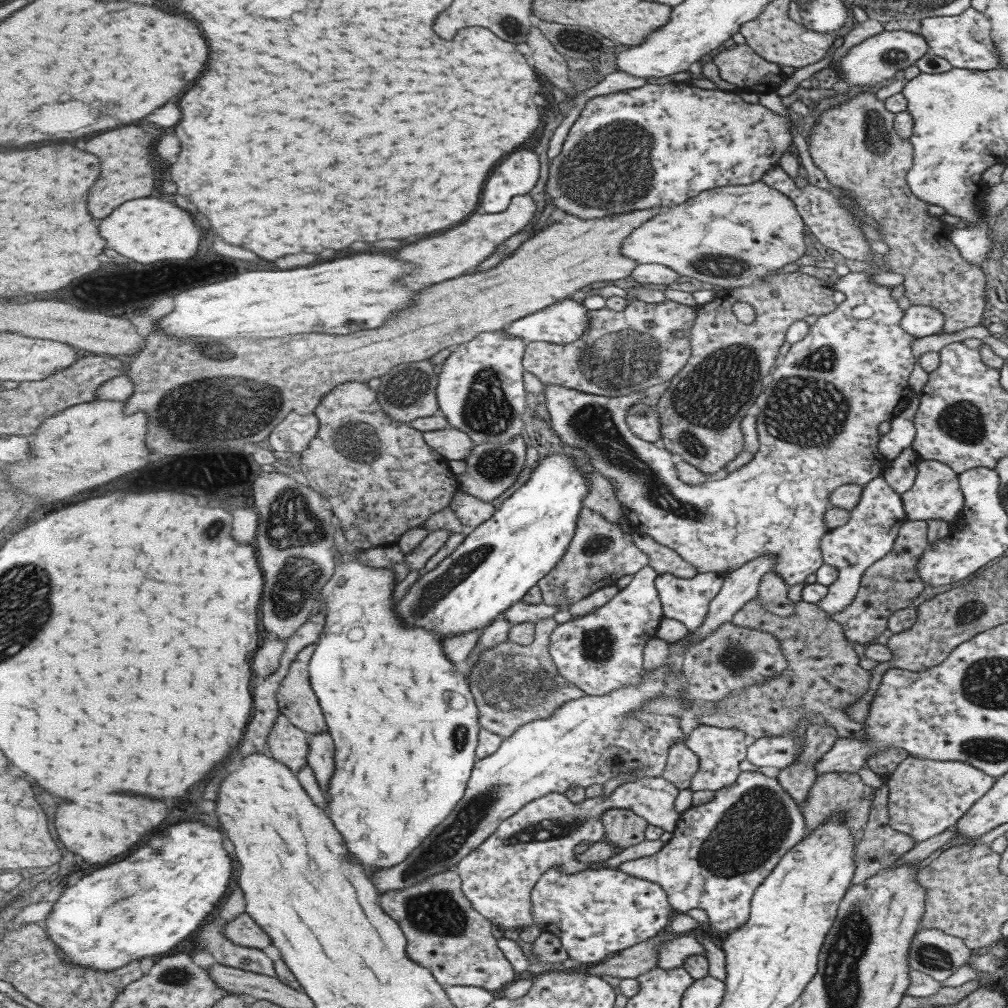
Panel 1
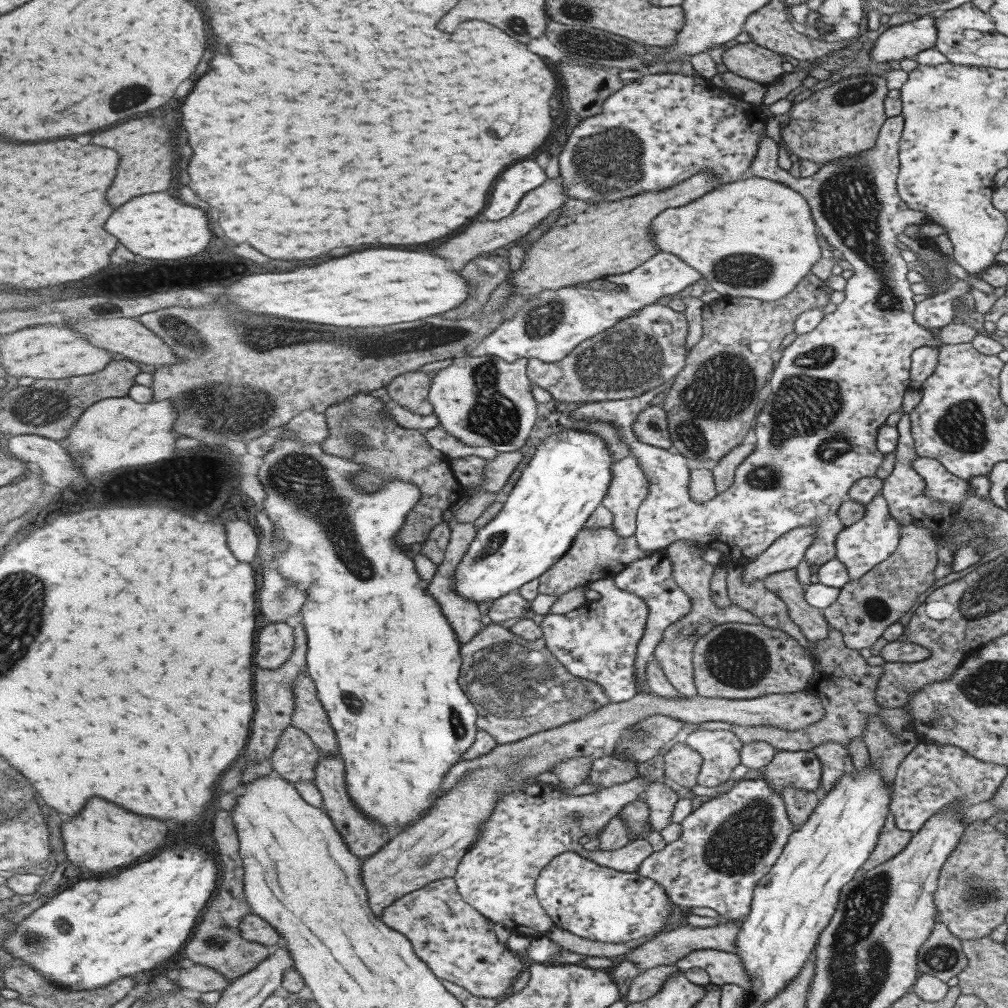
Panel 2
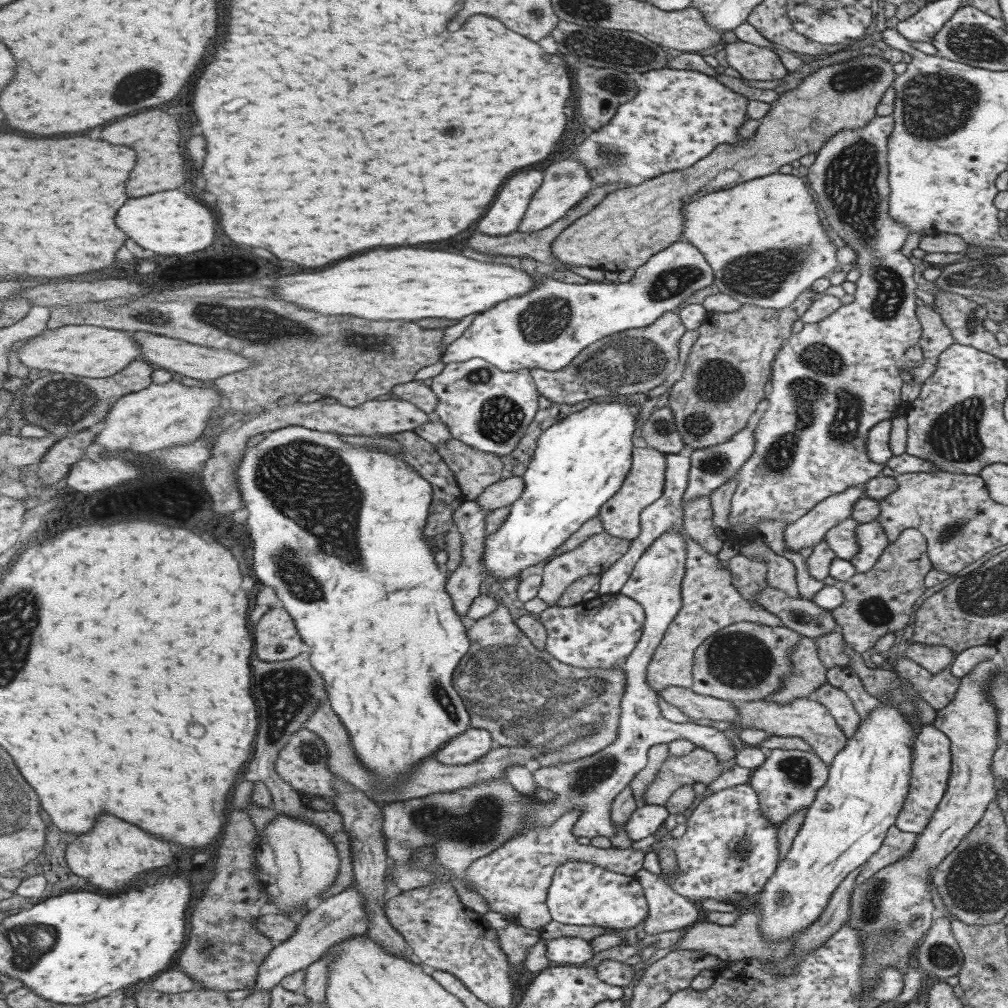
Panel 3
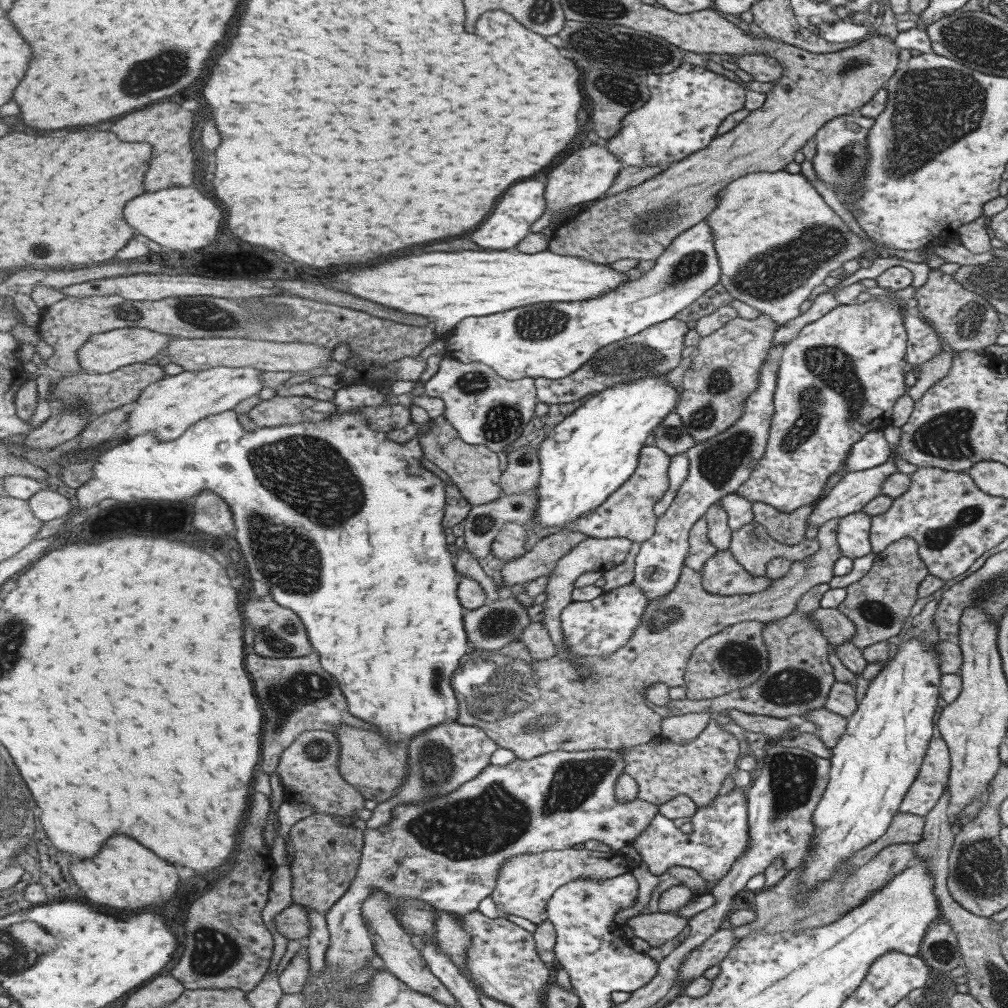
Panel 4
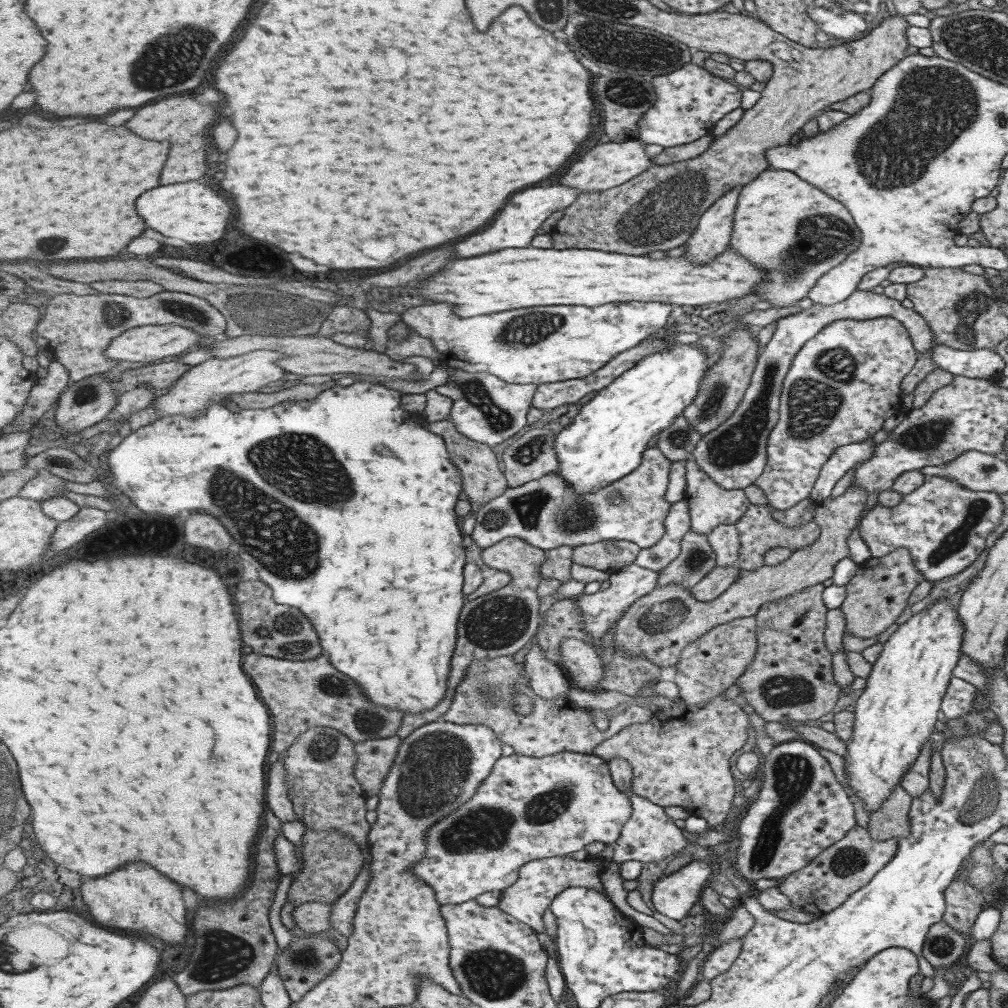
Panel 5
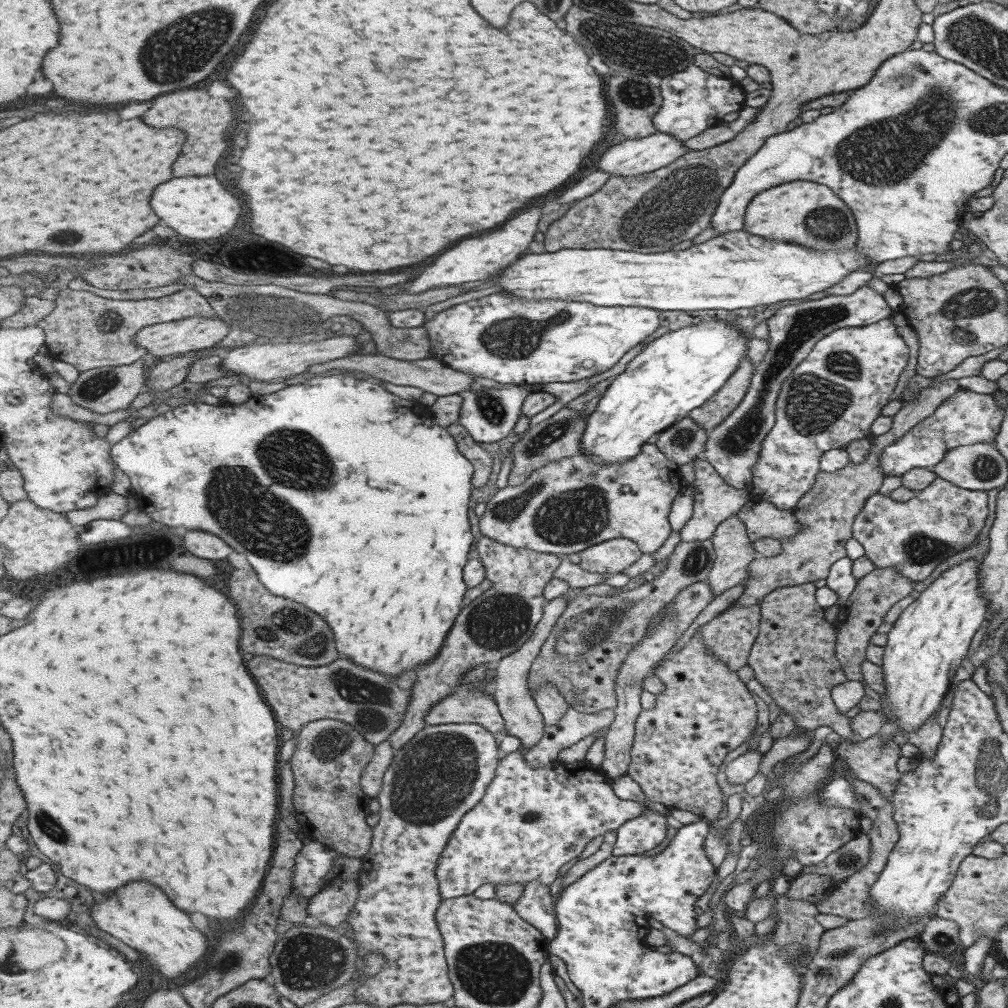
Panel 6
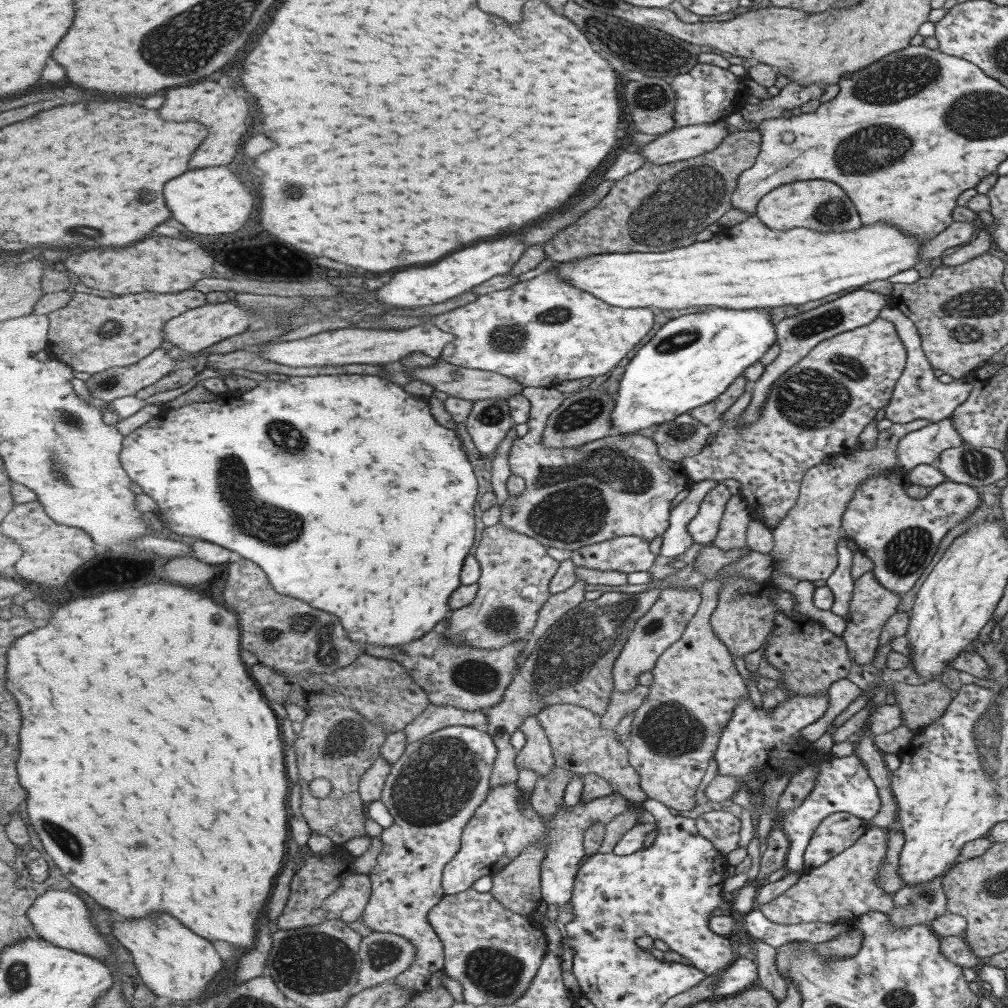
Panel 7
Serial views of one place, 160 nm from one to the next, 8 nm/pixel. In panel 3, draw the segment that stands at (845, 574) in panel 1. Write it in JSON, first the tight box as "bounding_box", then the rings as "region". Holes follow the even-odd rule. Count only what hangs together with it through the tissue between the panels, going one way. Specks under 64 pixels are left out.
{"bounding_box":[848,520,888,573],"region":[[[876,520],[859,523],[854,531],[858,553],[848,558],[848,563],[854,568],[855,573],[865,573],[877,562],[878,556],[888,545],[888,540]]]}

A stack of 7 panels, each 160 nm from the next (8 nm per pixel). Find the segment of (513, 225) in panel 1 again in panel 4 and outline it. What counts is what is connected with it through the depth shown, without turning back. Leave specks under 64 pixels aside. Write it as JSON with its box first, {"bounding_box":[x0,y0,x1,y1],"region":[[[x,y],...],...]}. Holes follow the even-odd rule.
{"bounding_box":[530,145,625,233],"region":[[[593,145],[571,154],[563,164],[553,168],[553,178],[549,170],[549,182],[546,184],[546,211],[541,219],[530,227],[533,233],[542,232],[550,226],[553,214],[567,206],[577,206],[583,203],[591,203],[601,198],[614,185],[617,175],[625,168],[624,164],[605,146]]]}

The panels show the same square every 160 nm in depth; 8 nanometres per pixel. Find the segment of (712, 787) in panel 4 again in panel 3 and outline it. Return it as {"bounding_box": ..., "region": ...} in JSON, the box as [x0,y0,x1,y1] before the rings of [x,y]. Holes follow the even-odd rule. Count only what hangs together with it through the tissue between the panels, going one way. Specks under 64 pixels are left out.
{"bounding_box":[647,746,733,807],"region":[[[700,746],[695,747],[687,756],[671,755],[661,767],[654,783],[648,788],[647,802],[665,807],[678,788],[683,785],[702,788],[733,766],[733,758],[718,762],[713,752],[707,752]]]}

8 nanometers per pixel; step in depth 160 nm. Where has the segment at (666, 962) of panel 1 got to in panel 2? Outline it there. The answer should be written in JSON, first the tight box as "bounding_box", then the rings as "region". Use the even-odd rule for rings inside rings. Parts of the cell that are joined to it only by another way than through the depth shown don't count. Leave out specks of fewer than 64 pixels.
{"bounding_box":[677,950,751,994],"region":[[[695,950],[677,963],[681,971],[701,968],[708,974],[709,983],[715,985],[731,984],[739,986],[746,994],[751,992],[751,981],[745,973],[741,959],[735,954],[715,950]]]}

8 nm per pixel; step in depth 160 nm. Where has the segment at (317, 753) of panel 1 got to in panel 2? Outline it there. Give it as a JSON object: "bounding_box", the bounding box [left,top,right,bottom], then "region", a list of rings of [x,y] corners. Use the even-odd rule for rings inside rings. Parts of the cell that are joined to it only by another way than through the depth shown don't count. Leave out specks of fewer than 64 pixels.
{"bounding_box":[315,755,393,862],"region":[[[327,755],[319,759],[316,768],[315,783],[324,796],[324,809],[343,835],[351,850],[365,862],[370,856],[376,855],[393,837],[393,830],[383,826],[380,822],[370,820],[368,816],[356,806],[346,787],[346,766],[342,755]]]}

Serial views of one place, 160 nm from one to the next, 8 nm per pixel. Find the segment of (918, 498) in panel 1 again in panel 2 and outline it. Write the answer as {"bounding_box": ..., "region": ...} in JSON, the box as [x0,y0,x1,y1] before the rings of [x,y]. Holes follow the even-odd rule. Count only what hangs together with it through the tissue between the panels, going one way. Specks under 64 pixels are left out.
{"bounding_box":[911,457,968,505],"region":[[[916,457],[911,461],[911,468],[925,483],[923,495],[935,503],[959,505],[966,497],[968,482],[947,472],[937,460]]]}

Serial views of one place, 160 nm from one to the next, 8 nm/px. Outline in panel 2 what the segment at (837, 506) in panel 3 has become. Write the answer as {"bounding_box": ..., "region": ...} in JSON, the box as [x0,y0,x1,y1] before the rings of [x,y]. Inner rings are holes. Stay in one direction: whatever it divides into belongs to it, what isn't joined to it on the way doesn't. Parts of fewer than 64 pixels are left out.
{"bounding_box":[741,525,813,581],"region":[[[813,525],[787,531],[754,559],[742,563],[741,581],[762,581],[772,573],[795,568],[813,537]]]}

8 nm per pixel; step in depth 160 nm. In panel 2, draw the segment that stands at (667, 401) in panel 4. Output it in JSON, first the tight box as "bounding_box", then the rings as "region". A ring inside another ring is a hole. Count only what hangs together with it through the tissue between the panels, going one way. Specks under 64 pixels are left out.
{"bounding_box":[455,429,615,608],"region":[[[574,429],[553,434],[551,438],[543,440],[541,446],[536,446],[536,452],[522,477],[503,503],[502,512],[486,527],[478,529],[474,542],[459,561],[455,574],[456,592],[486,608],[502,596],[519,592],[533,580],[540,580],[545,572],[557,564],[574,546],[574,540],[583,527],[589,525],[588,521],[601,506],[613,484],[615,464],[607,447],[600,437]]]}

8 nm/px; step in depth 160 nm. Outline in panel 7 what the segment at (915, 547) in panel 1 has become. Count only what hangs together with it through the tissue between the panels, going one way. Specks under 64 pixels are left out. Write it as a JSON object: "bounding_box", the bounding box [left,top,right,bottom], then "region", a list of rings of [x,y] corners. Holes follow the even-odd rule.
{"bounding_box":[841,571,900,664],"region":[[[871,571],[859,576],[854,580],[852,587],[852,597],[848,606],[845,620],[845,629],[842,632],[841,639],[847,649],[848,656],[857,664],[867,664],[872,662],[878,644],[880,630],[888,616],[896,611],[896,606],[900,601],[900,594],[889,592],[883,586],[879,585],[873,578]]]}

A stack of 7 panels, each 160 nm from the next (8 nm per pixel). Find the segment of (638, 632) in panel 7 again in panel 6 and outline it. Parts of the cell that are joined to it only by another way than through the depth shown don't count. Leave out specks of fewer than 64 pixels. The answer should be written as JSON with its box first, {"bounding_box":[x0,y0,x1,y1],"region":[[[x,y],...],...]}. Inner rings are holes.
{"bounding_box":[601,581,714,781],"region":[[[705,581],[695,582],[681,591],[670,604],[663,608],[666,616],[662,618],[662,622],[658,622],[656,628],[652,628],[652,632],[648,632],[648,635],[640,640],[640,644],[636,646],[634,652],[628,656],[626,663],[620,668],[618,686],[616,686],[619,702],[616,708],[615,721],[608,728],[608,733],[605,736],[605,757],[601,764],[601,768],[611,776],[613,781],[618,777],[627,775],[632,763],[636,724],[644,709],[642,707],[642,694],[645,691],[645,679],[655,670],[655,666],[665,658],[669,650],[677,644],[677,640],[683,636],[685,630],[692,626],[695,622],[695,616],[713,598],[714,594],[711,593],[711,588],[705,584]]]}

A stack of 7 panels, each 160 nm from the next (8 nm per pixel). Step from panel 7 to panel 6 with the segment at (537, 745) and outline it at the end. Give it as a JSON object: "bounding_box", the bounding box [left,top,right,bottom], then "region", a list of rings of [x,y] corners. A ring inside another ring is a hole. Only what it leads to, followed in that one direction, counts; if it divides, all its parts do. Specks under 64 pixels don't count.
{"bounding_box":[490,596,570,750],"region":[[[562,596],[546,603],[541,622],[534,630],[532,637],[517,652],[497,662],[496,679],[493,682],[493,686],[490,687],[490,692],[493,693],[494,698],[498,701],[509,734],[520,738],[523,746],[529,750],[543,738],[546,727],[543,713],[540,711],[537,700],[532,695],[528,685],[530,684],[530,670],[534,660],[540,655],[542,646],[551,638],[554,627],[566,611],[567,603],[570,603],[570,600]]]}

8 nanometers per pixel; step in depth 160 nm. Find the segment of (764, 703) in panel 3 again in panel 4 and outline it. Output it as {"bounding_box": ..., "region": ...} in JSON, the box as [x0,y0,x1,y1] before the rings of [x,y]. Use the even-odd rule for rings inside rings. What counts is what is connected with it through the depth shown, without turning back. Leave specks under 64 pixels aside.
{"bounding_box":[796,707,847,749],"region":[[[824,707],[805,711],[803,717],[799,717],[799,720],[796,721],[805,720],[815,725],[816,737],[829,749],[835,746],[838,738],[844,733],[847,722],[845,717],[841,717],[834,712],[829,712]]]}

